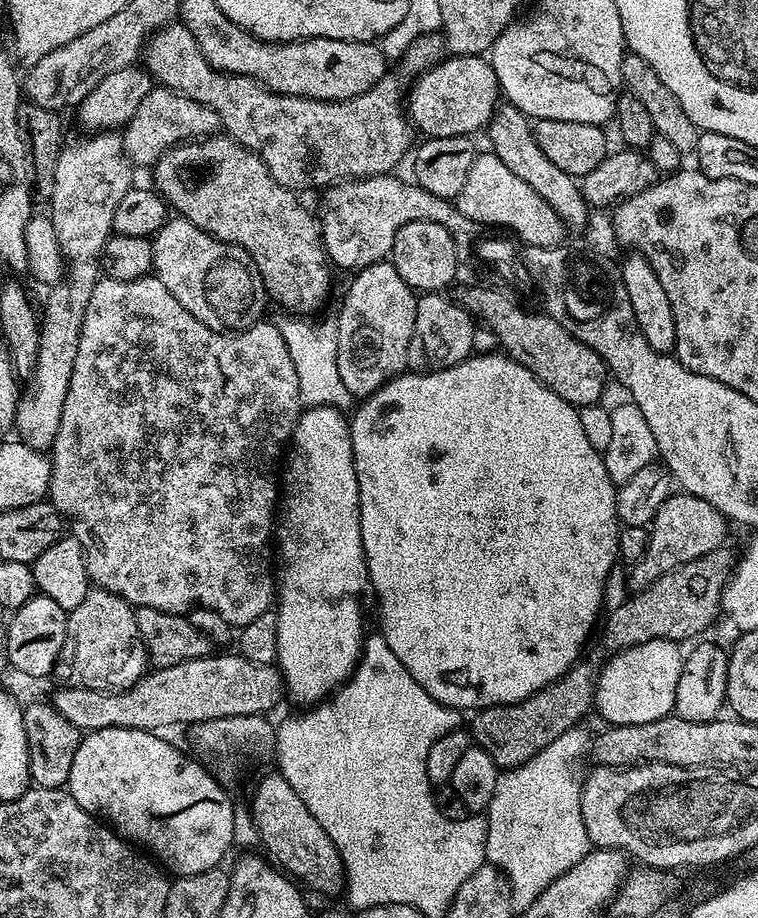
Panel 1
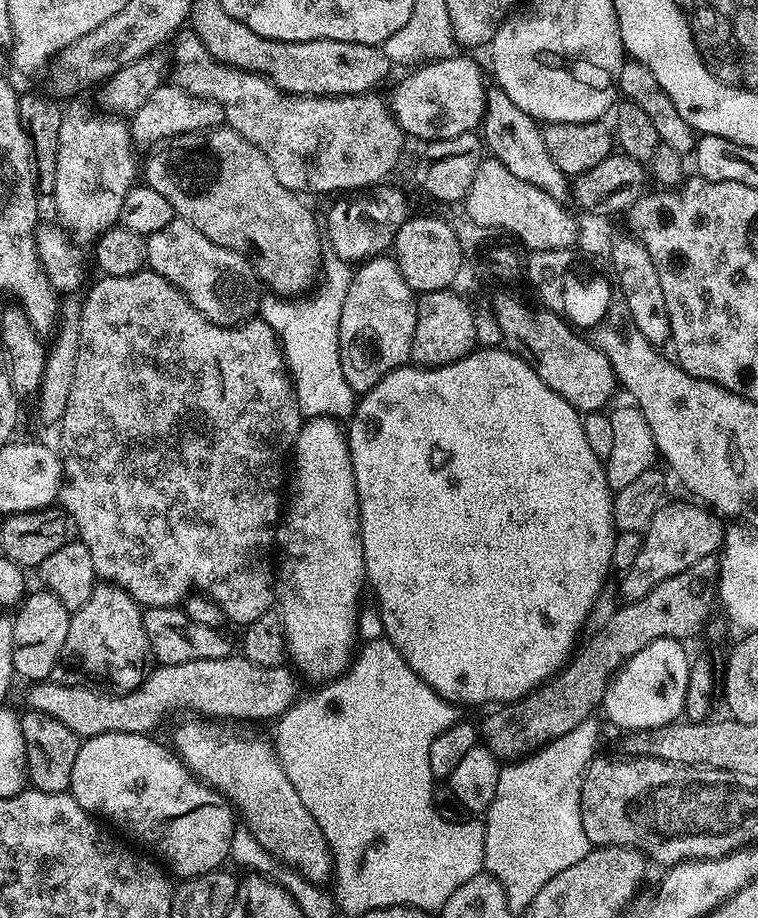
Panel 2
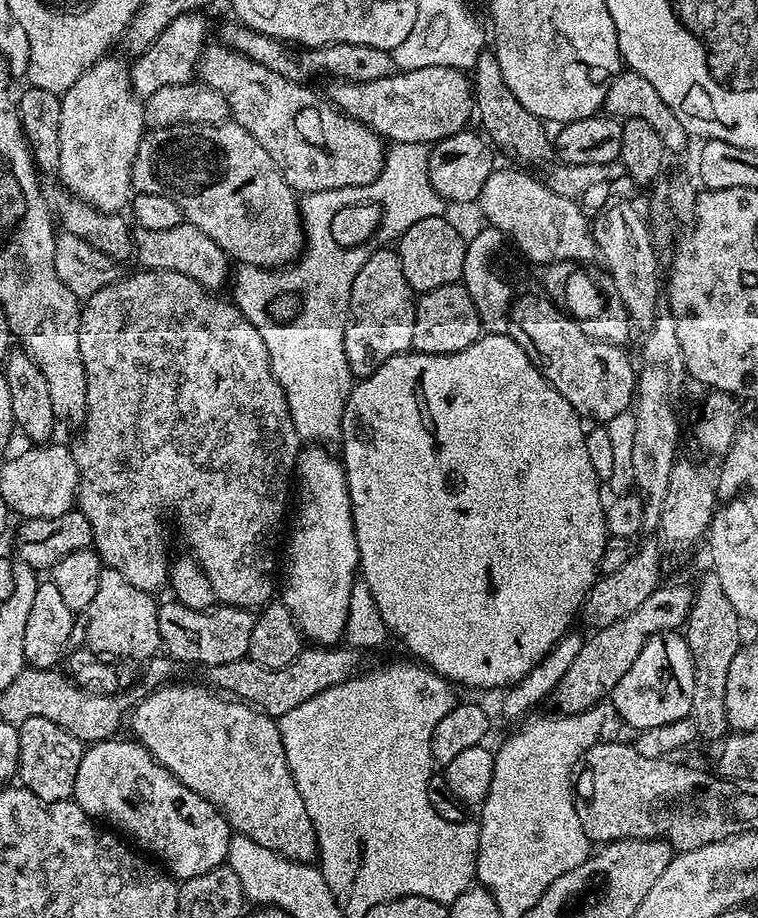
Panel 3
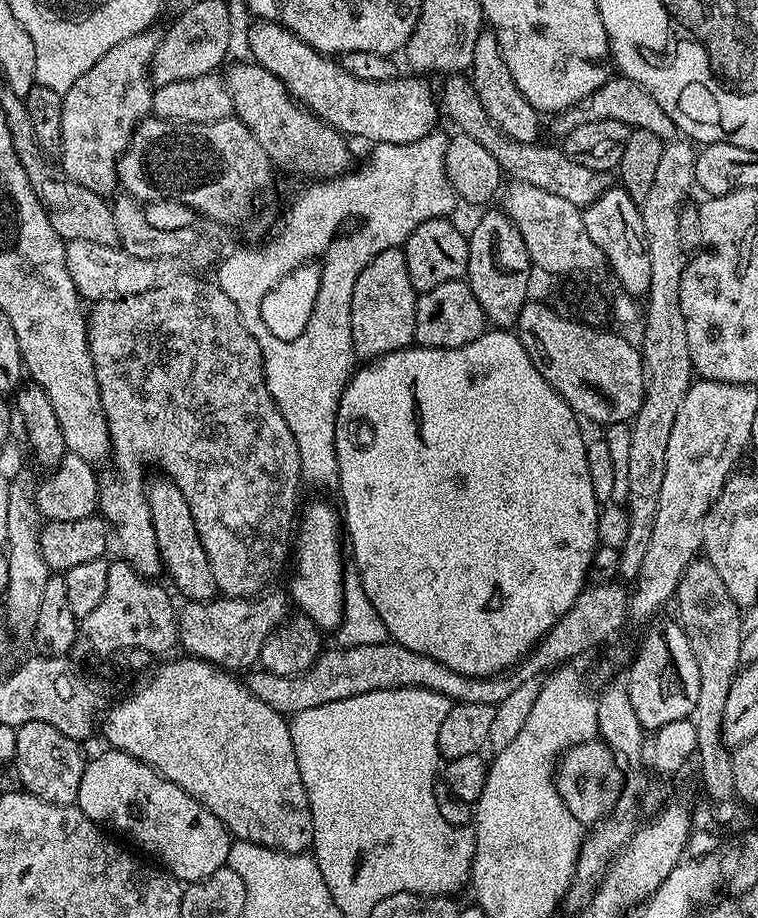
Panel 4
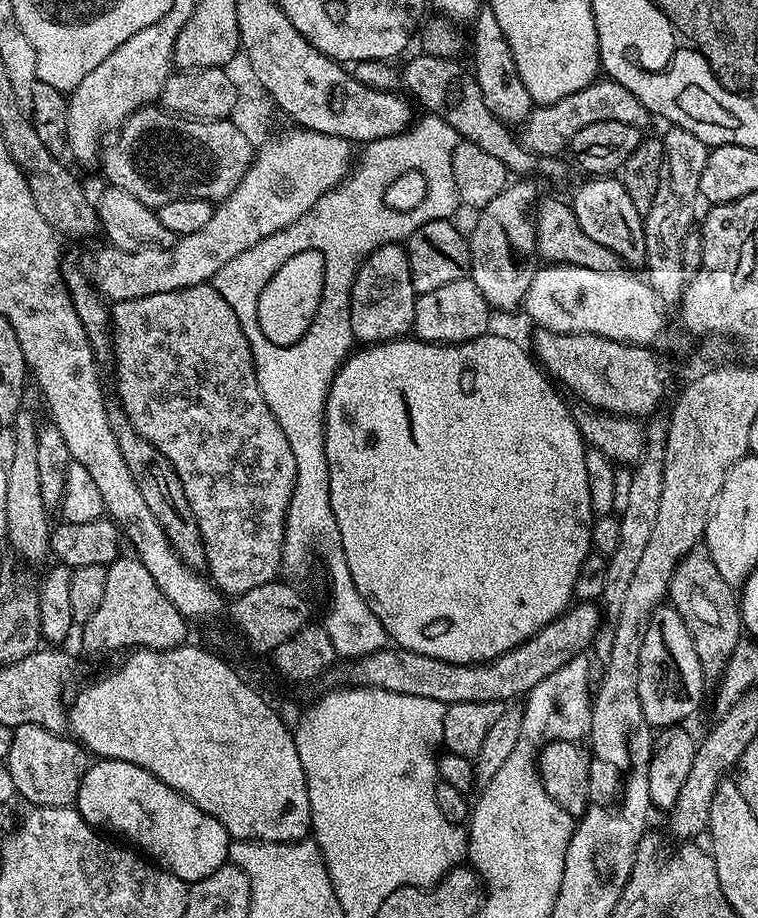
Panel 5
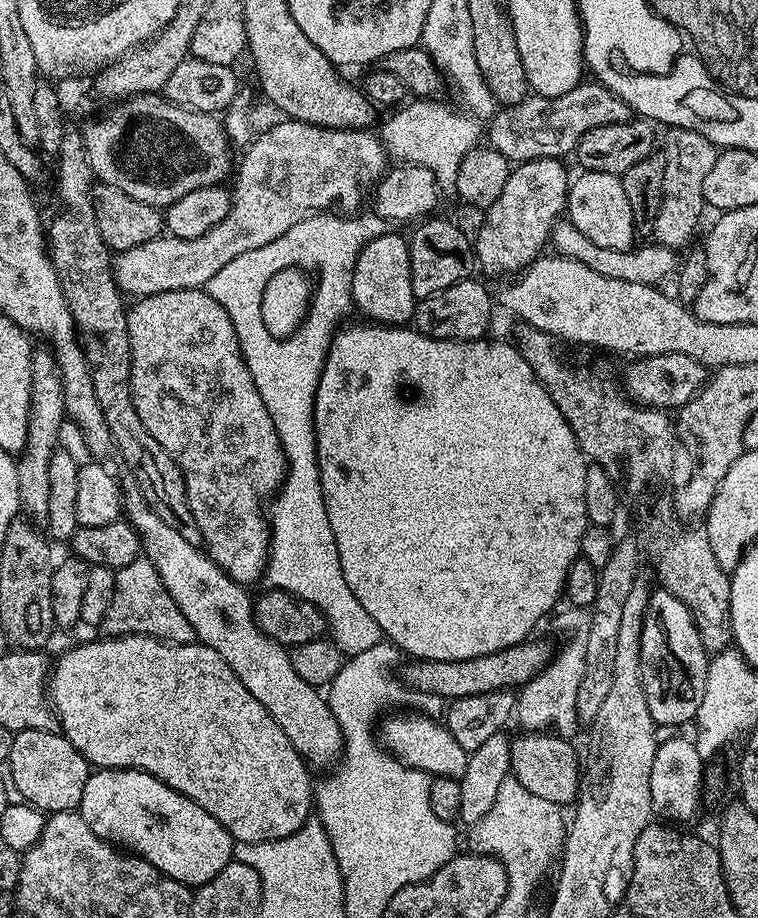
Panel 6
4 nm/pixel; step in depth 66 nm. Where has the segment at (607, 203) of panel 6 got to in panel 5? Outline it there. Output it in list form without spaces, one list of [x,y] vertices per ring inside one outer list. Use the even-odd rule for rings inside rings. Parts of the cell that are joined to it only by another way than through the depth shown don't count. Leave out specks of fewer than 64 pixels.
[[[619,178],[585,180],[588,181],[577,190],[576,197],[571,197],[570,203],[578,218],[578,226],[586,230],[586,238],[594,238],[598,246],[606,246],[606,250],[614,250],[617,261],[625,265],[643,265],[646,258],[644,218],[638,210],[634,210],[634,202],[630,202],[630,194],[626,194],[624,183]]]

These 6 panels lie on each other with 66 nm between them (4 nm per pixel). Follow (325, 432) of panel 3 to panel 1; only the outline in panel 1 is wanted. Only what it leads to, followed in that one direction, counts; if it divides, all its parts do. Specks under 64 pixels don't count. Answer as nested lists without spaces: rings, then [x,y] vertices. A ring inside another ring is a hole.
[[[300,314],[285,315],[284,321],[279,321],[278,327],[286,342],[286,350],[290,350],[290,362],[294,362],[294,370],[300,383],[300,398],[305,405],[317,408],[347,409],[348,403],[353,403],[354,397],[342,386],[342,378],[338,378],[338,346],[336,345],[336,325],[315,324],[315,319],[305,318]]]

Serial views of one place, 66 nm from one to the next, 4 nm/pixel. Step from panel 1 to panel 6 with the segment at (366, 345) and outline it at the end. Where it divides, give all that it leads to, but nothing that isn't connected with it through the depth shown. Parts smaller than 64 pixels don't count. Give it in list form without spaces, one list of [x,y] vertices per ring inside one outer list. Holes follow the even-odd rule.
[[[385,230],[378,238],[371,240],[358,254],[358,262],[354,266],[354,282],[352,283],[352,302],[355,311],[360,311],[365,321],[385,326],[404,326],[416,315],[417,298],[410,282],[410,254],[408,240],[400,237],[392,230]]]

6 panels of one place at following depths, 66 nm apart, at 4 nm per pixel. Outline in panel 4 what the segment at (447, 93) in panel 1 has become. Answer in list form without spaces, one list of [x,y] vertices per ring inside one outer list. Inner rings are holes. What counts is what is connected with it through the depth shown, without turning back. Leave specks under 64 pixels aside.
[[[266,19],[256,23],[260,24],[248,32],[251,59],[282,81],[293,100],[336,131],[343,132],[345,137],[361,136],[364,140],[372,140],[373,145],[409,144],[429,136],[437,127],[437,93],[419,75],[407,74],[394,80],[366,82],[362,78],[354,78],[343,63],[336,61],[335,64],[331,55],[302,42],[302,38],[295,36],[283,24]]]

